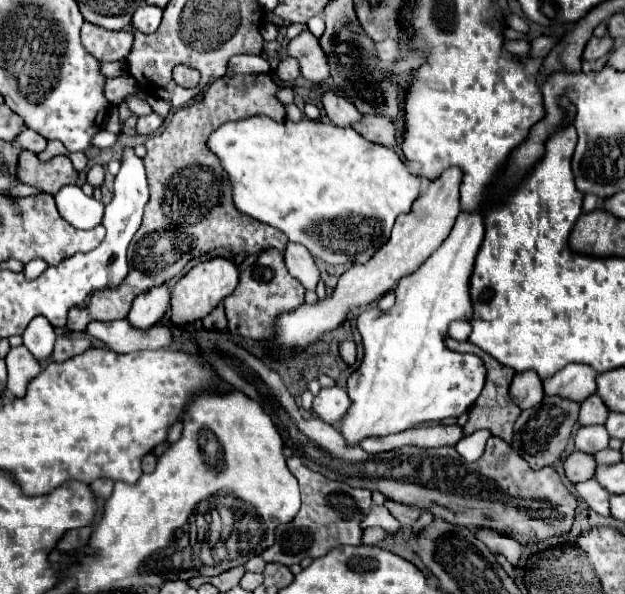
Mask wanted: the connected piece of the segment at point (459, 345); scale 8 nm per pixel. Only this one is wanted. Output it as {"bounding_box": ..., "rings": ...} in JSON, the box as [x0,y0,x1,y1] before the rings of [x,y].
{"bounding_box":[446,336,520,442],"rings":[[[446,336],[446,346],[456,352],[470,352],[470,354],[476,354],[476,356],[480,356],[482,360],[484,360],[484,364],[486,364],[486,368],[488,368],[488,382],[484,384],[484,390],[482,390],[482,394],[478,396],[478,400],[470,406],[470,410],[468,410],[468,422],[466,422],[466,426],[462,428],[462,434],[464,436],[470,436],[472,432],[476,432],[476,430],[482,430],[482,428],[486,428],[486,430],[490,430],[490,434],[492,436],[498,436],[498,438],[502,438],[504,442],[512,442],[512,426],[514,426],[514,422],[516,422],[516,418],[520,416],[520,408],[512,402],[512,398],[510,398],[510,394],[508,394],[508,386],[510,386],[510,382],[512,382],[512,378],[514,378],[514,370],[512,368],[508,368],[508,366],[504,366],[504,364],[500,364],[496,358],[492,358],[490,354],[484,354],[482,350],[478,350],[474,344],[470,344],[470,342],[458,342],[458,340],[454,340],[450,338],[450,336]]]}

